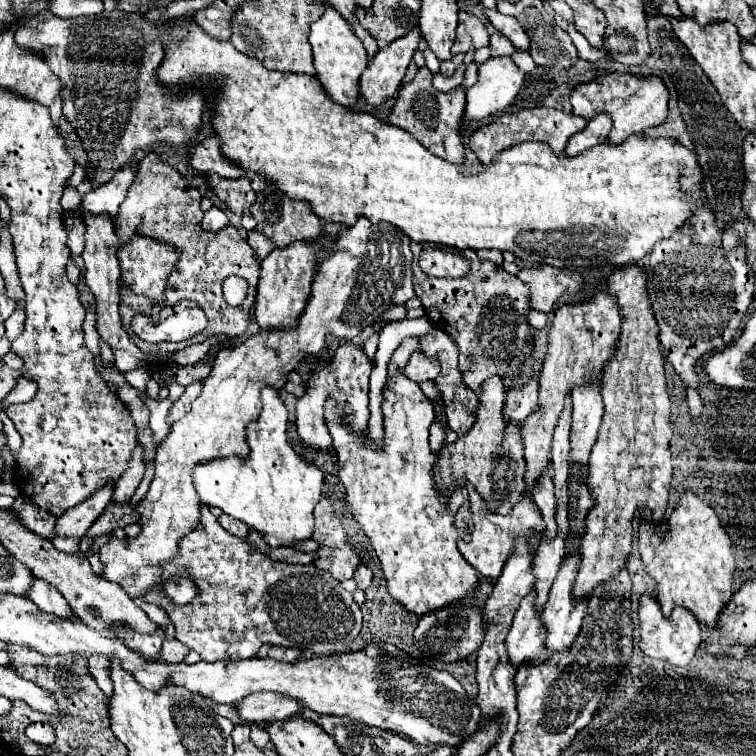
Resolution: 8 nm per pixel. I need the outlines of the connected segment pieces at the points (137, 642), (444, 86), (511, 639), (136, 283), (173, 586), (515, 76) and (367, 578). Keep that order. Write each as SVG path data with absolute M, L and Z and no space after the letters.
M116 629L116 635L126 647L142 653L146 659L158 659L158 651L160 651L160 645L164 641L162 629L158 629L154 635L138 635L138 633L128 631L128 629Z
M462 63L452 77L444 77L444 75L436 73L436 75L434 75L434 87L436 87L438 91L452 91L454 87L458 87L458 85L462 83L462 79L464 79L464 69L466 69L466 65Z
M534 591L526 595L514 615L512 629L506 637L508 657L514 667L520 663L544 663L552 653L546 647L546 627L538 619L540 611L534 611Z
M134 235L128 243L118 247L118 263L120 263L120 285L130 289L136 295L146 295L152 299L152 317L158 319L158 313L164 307L164 291L166 279L178 263L178 249L170 247L170 243L162 243L158 239L150 239L144 235Z
M180 577L180 579L174 579L174 581L168 581L166 585L166 593L168 597L178 603L178 605L184 605L184 603L190 603L192 597L198 593L194 581L190 577Z
M490 57L478 69L478 81L466 91L466 111L464 121L482 121L502 109L506 109L518 95L524 81L524 71L520 71L510 57Z
M360 565L360 567L356 569L356 573L354 573L354 577L352 577L352 579L356 581L358 589L366 591L366 589L370 587L370 583L372 583L372 569L370 569L368 565Z

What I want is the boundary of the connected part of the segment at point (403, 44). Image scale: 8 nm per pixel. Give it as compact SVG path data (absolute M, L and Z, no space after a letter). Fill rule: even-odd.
M412 29L402 39L380 47L372 57L366 71L360 77L360 97L372 107L384 107L384 103L396 95L406 67L418 49L418 29Z

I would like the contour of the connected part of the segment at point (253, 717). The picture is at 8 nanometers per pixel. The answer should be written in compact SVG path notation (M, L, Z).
M264 691L264 693L246 695L246 699L242 699L242 703L236 703L234 709L236 715L246 723L262 723L262 721L266 723L266 721L292 717L302 707L294 699Z

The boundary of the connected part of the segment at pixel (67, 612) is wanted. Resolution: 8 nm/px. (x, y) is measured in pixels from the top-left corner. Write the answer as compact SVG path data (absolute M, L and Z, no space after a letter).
M34 579L34 585L28 591L28 599L32 599L42 611L58 615L58 619L72 619L72 607L66 603L66 599L62 595L58 595L58 591L54 587L50 587L48 583Z

